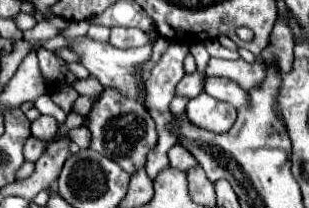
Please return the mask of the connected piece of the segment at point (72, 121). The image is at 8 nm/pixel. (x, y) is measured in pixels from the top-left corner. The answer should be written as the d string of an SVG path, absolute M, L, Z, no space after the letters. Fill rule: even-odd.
M73 112L70 113L66 118L66 122L58 129L54 141L62 139L65 135L67 136L69 130L81 126L83 120L83 116Z

